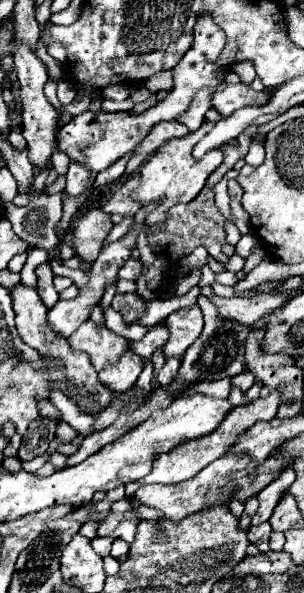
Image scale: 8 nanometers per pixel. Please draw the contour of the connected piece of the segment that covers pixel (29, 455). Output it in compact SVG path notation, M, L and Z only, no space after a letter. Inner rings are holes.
M50 418L36 420L32 426L28 426L28 432L24 434L24 440L22 440L22 446L18 452L18 458L22 462L30 462L36 456L42 456L48 450L50 440L54 438L56 426L58 426L58 422L50 420Z

